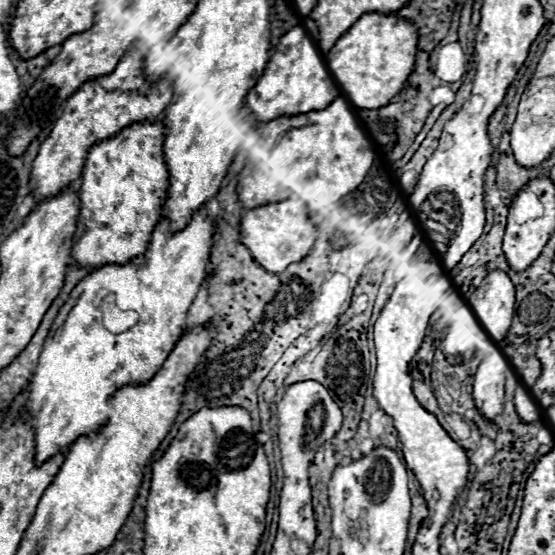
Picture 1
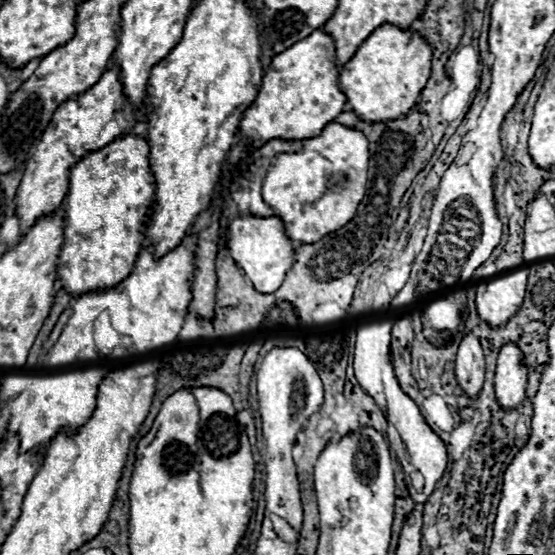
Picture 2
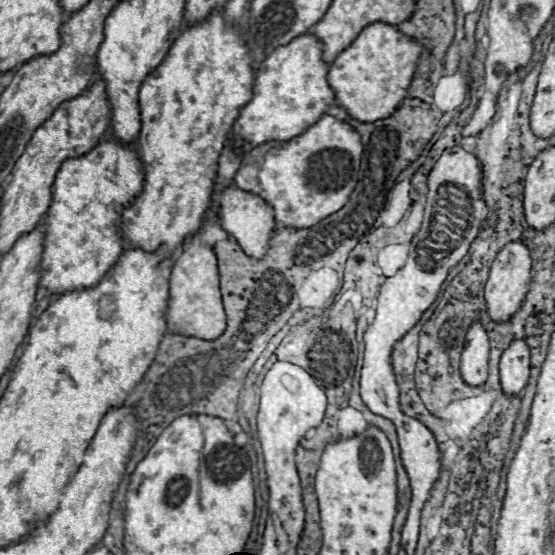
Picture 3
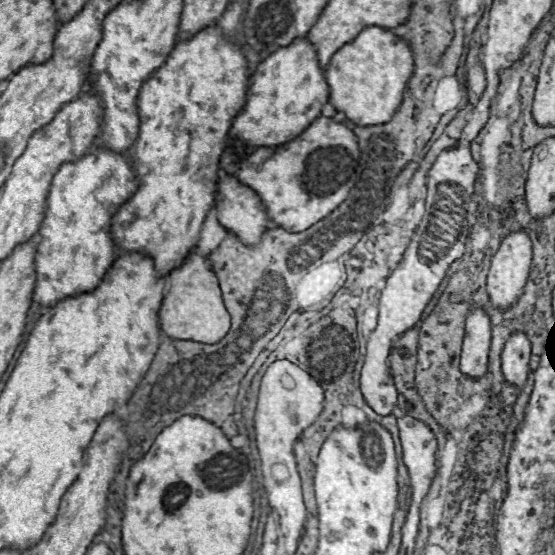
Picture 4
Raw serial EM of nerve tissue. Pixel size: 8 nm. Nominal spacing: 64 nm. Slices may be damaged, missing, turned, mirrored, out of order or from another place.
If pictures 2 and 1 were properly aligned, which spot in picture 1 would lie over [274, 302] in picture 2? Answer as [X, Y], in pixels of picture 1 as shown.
[283, 276]

